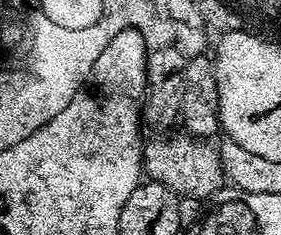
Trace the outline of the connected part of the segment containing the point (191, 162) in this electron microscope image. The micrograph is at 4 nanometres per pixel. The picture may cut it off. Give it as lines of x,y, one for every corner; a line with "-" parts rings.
179,134
180,136
169,135
166,138
156,138
160,140
152,140
143,145
142,148
142,168
146,173
149,181
164,184
170,191
176,193
177,196
189,196
190,198
198,198
202,202
207,201
207,196
212,196
219,190
223,184
226,184
224,168
220,165
220,154
215,147
211,148
211,143
195,139
187,134

